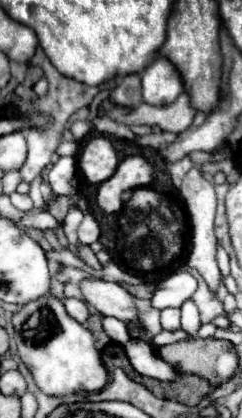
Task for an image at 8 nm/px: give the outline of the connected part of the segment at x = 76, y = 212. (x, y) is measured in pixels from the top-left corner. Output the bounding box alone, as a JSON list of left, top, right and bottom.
[62,205,83,258]

